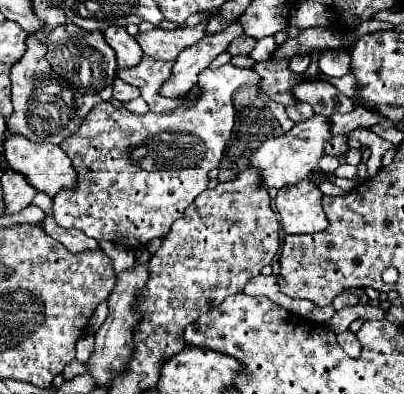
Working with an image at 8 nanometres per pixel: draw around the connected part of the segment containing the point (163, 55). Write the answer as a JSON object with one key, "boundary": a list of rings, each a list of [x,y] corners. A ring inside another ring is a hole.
{"boundary":[[[201,21],[193,27],[177,27],[177,29],[151,29],[145,33],[139,33],[135,39],[141,45],[143,53],[157,61],[173,61],[177,55],[197,43],[205,35],[207,21]]]}

